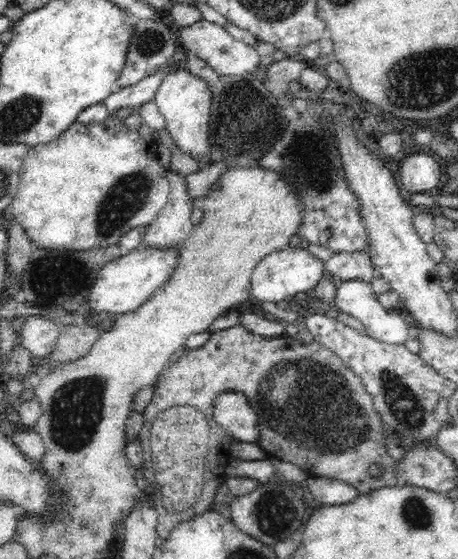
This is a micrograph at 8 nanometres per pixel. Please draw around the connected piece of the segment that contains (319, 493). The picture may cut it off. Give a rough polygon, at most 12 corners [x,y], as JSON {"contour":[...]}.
{"contour":[[308,476],[315,502],[349,504],[360,494],[342,480]]}

